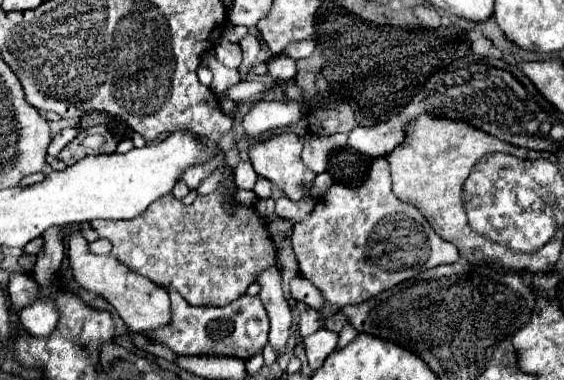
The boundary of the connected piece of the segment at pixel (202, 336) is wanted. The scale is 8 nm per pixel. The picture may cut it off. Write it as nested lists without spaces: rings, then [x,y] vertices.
[[[167,287],[171,297],[171,321],[165,327],[149,331],[147,341],[167,345],[175,355],[225,355],[247,361],[267,345],[269,317],[259,297],[243,295],[227,307],[193,307],[173,287]]]

